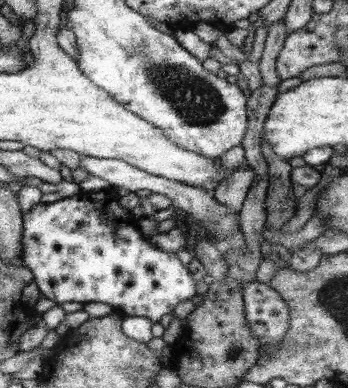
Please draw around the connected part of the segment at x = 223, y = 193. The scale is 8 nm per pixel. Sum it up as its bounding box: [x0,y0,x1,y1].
[212,168,255,212]

